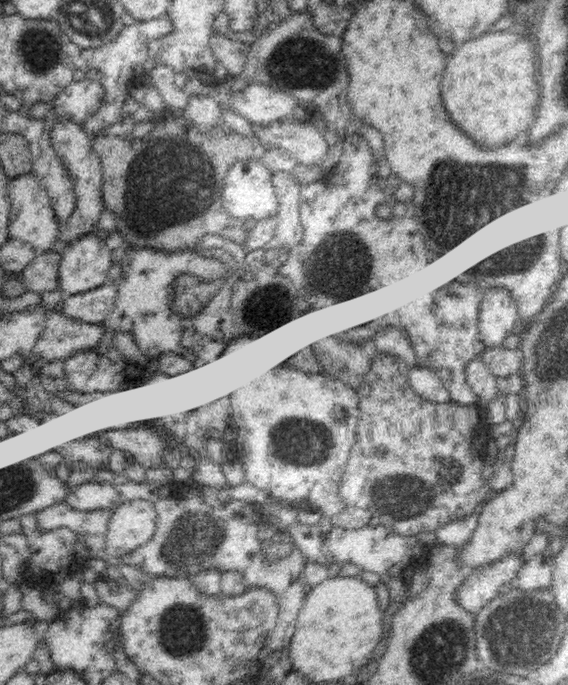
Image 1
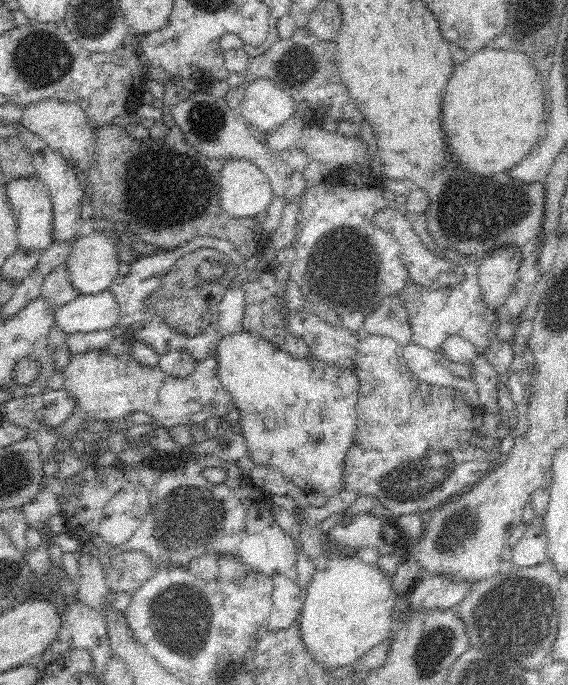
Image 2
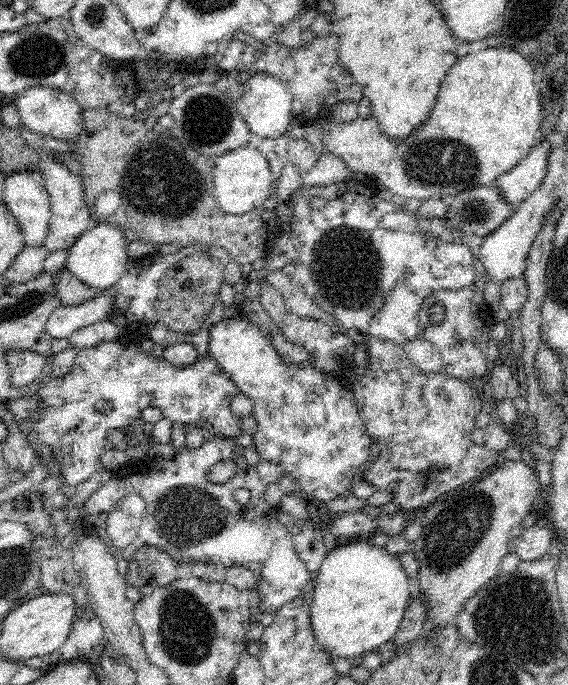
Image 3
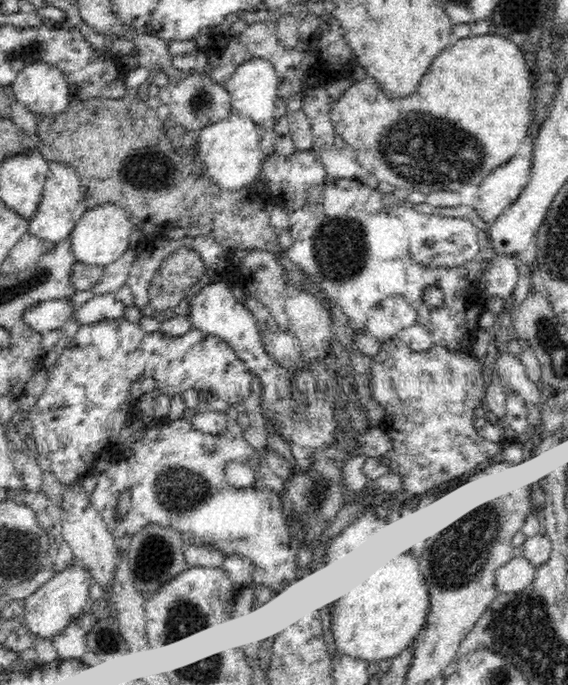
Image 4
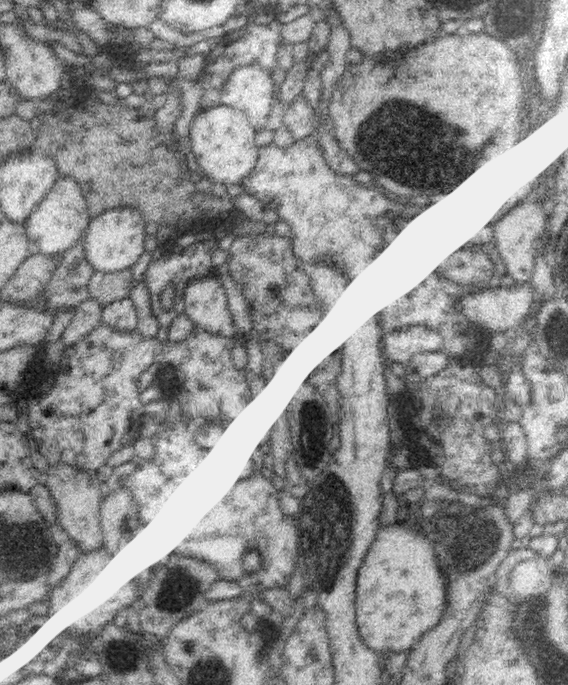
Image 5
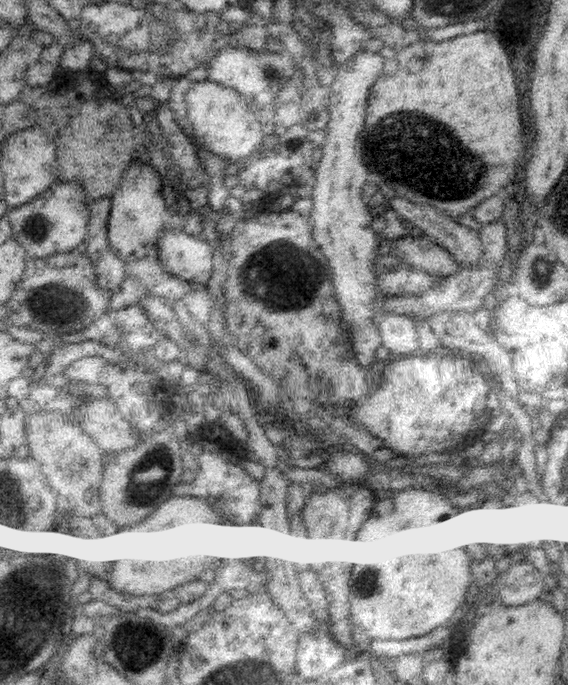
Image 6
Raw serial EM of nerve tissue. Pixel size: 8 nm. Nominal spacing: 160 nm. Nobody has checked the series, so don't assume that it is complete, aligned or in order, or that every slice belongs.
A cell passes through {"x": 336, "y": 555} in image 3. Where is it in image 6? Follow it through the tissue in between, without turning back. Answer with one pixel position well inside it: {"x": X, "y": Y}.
{"x": 413, "y": 573}

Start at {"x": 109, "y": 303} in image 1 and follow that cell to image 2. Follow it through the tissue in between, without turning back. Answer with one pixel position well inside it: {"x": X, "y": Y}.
{"x": 86, "y": 313}

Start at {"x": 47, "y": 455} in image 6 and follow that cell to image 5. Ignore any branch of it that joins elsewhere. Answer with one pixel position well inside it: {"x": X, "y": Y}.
{"x": 77, "y": 496}

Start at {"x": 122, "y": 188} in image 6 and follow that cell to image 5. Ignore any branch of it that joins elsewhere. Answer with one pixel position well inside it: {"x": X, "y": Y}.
{"x": 114, "y": 242}

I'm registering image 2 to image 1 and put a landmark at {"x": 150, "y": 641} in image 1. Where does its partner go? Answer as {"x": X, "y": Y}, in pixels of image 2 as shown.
{"x": 144, "y": 626}

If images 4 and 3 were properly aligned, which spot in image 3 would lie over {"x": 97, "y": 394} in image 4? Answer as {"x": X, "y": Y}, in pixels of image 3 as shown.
{"x": 103, "y": 408}

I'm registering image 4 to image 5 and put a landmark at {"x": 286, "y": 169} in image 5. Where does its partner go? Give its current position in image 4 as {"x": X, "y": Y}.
{"x": 292, "y": 168}

